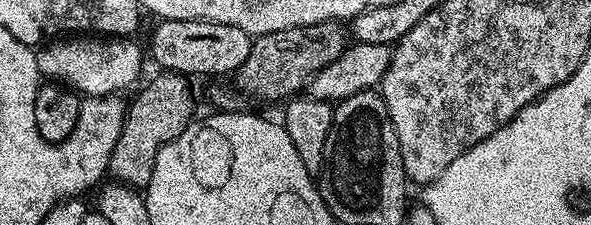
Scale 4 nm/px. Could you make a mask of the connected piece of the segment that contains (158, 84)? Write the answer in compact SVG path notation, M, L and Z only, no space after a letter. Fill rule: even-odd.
M157 72L153 81L148 81L140 89L140 94L127 106L122 135L114 143L108 168L117 182L133 187L147 187L150 175L154 175L154 159L158 151L166 147L194 120L192 112L196 109L196 97L192 94L192 85L182 73Z

